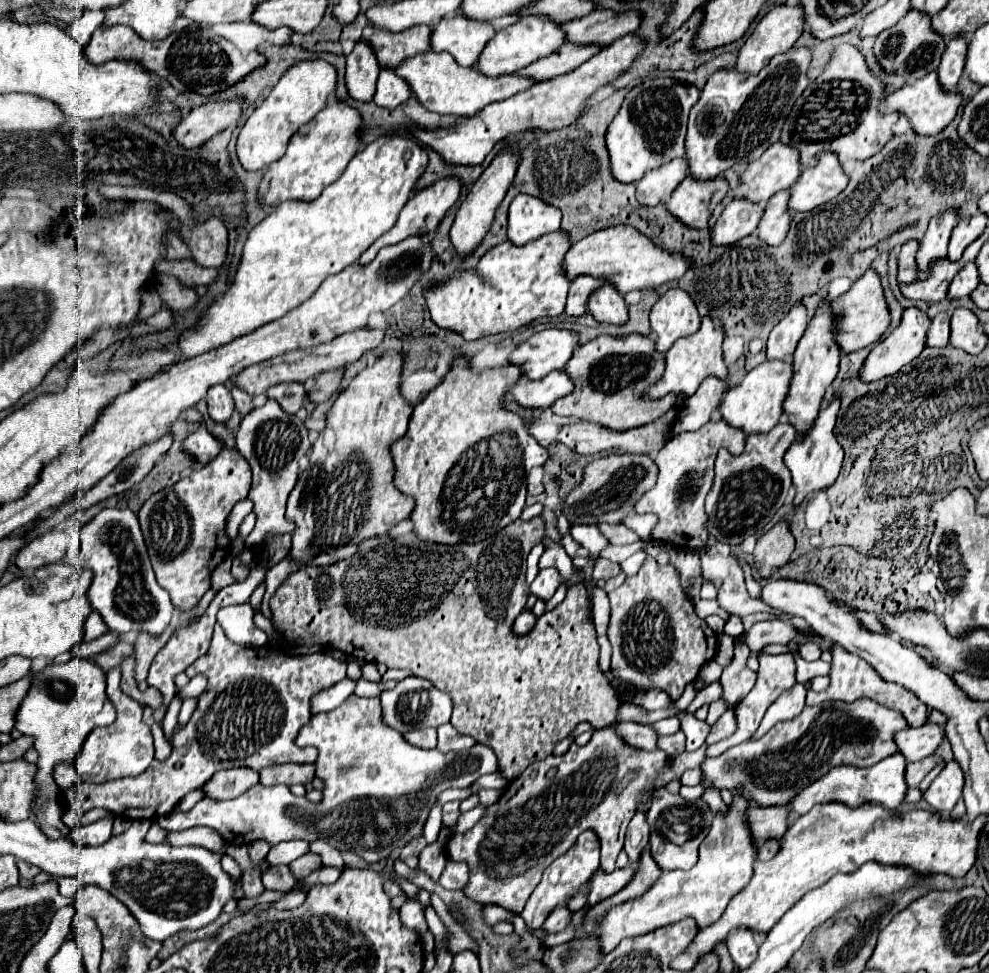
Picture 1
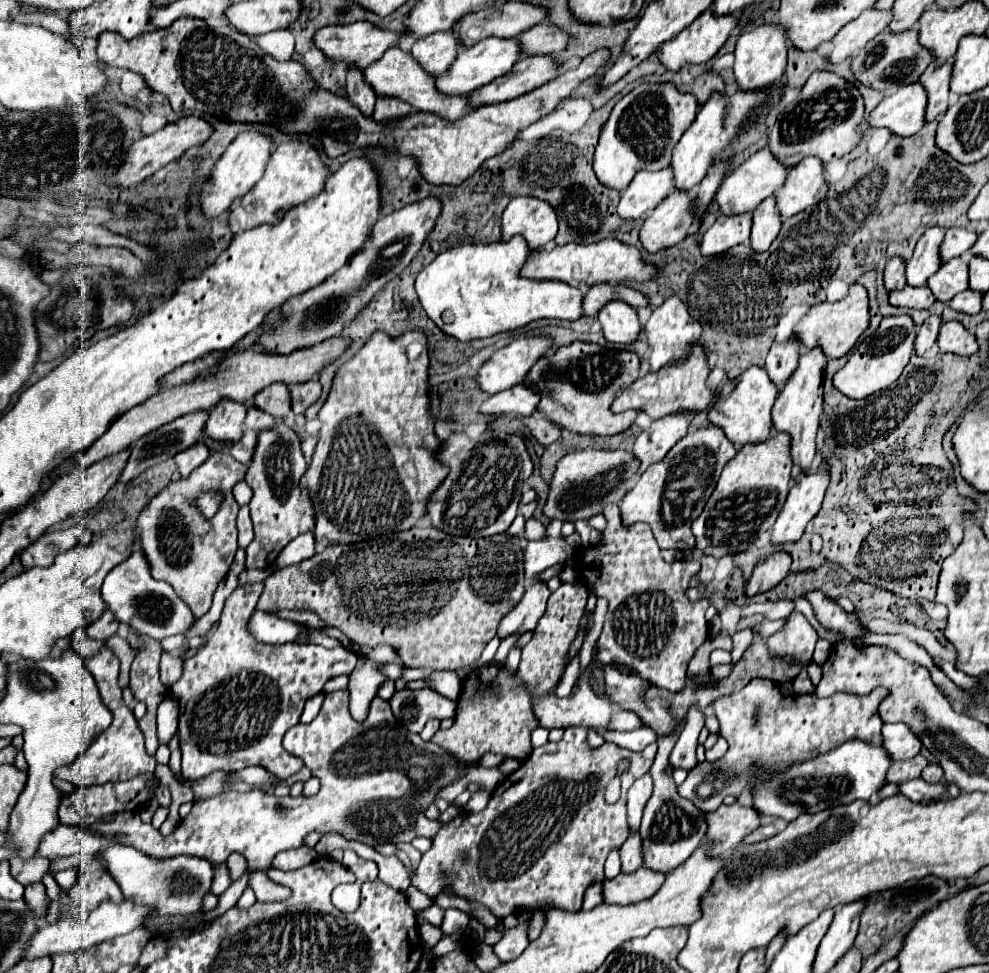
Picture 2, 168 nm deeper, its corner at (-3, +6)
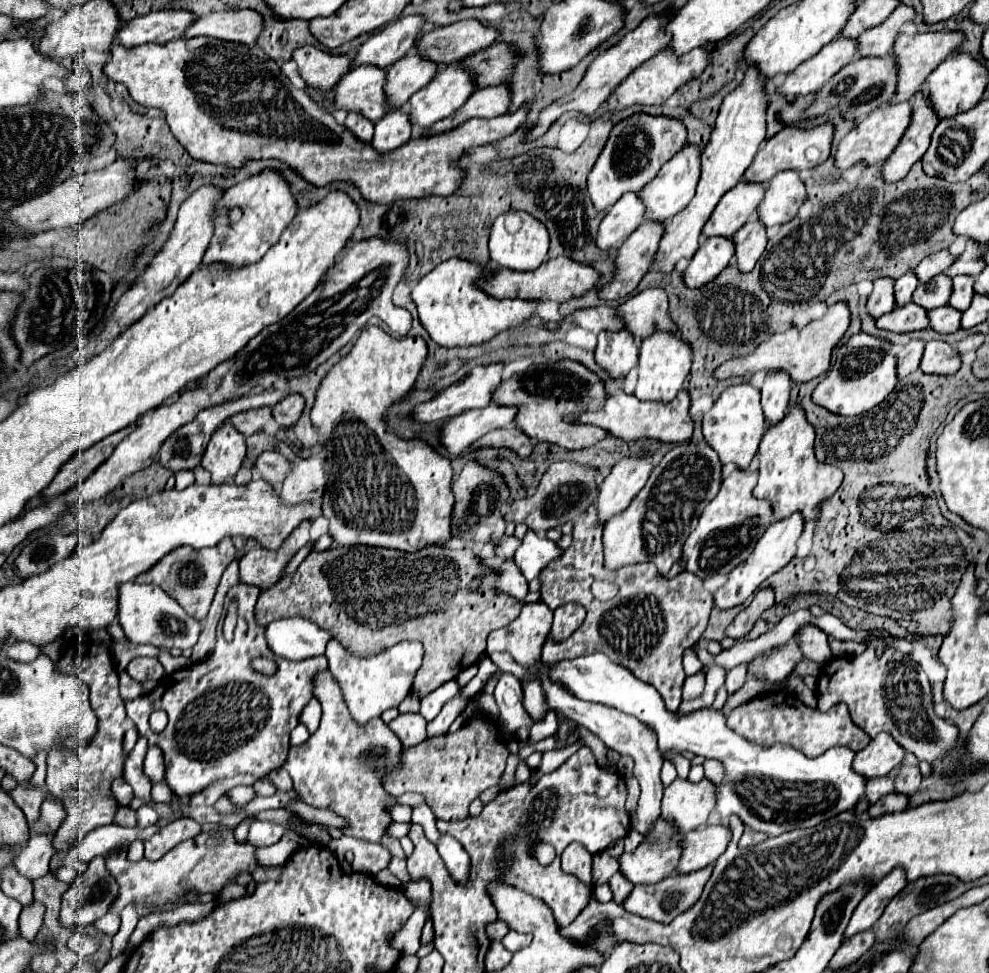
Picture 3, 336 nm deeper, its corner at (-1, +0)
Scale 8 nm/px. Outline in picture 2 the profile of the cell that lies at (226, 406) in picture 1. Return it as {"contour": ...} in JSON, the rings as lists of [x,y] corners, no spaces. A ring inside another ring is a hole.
{"contour":[[[229,399],[219,401],[209,413],[209,421],[205,427],[207,437],[221,445],[233,445],[241,441],[245,415],[247,415],[247,409],[241,403],[235,403]]]}

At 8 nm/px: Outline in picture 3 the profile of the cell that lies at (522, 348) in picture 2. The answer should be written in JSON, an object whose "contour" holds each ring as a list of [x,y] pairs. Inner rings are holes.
{"contour":[[[491,363],[491,365],[477,365],[471,369],[471,373],[459,383],[453,383],[451,387],[447,387],[445,391],[441,391],[435,399],[419,405],[415,411],[413,411],[413,417],[421,423],[431,423],[431,421],[439,421],[439,419],[445,419],[445,417],[453,417],[453,415],[459,415],[467,409],[475,409],[475,407],[487,407],[491,401],[493,401],[493,393],[497,391],[497,387],[501,385],[503,377],[503,367],[505,363]]]}

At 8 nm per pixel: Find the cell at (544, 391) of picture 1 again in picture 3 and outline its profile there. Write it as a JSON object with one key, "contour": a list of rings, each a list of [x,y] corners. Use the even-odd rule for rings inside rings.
{"contour":[[[489,403],[483,409],[469,409],[451,419],[449,423],[445,423],[445,429],[441,433],[441,443],[449,449],[449,453],[459,455],[485,433],[515,425],[515,417],[517,417],[517,407],[513,405]]]}

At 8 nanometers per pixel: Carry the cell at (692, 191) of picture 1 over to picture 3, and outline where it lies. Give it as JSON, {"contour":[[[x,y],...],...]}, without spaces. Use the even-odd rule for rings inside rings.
{"contour":[[[643,221],[619,247],[617,255],[617,277],[599,289],[601,299],[621,299],[627,297],[643,275],[651,269],[655,255],[659,251],[665,225],[657,221]]]}

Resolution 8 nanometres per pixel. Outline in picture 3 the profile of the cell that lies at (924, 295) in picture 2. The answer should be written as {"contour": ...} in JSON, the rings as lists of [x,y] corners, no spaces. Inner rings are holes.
{"contour":[[[909,301],[907,305],[895,305],[893,311],[881,315],[877,319],[877,327],[879,329],[889,329],[895,333],[907,333],[907,331],[917,331],[917,329],[925,329],[929,325],[929,317],[927,317],[927,309],[919,307],[917,303]]]}

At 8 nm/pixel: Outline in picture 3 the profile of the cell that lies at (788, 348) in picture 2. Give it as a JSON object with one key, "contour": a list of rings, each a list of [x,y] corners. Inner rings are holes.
{"contour":[[[767,371],[765,383],[761,387],[761,405],[767,425],[777,423],[785,417],[789,407],[789,375],[785,371]]]}

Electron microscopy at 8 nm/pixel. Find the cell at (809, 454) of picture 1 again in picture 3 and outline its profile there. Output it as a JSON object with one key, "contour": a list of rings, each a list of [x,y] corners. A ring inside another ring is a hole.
{"contour":[[[797,511],[793,513],[791,517],[787,519],[781,519],[781,521],[775,521],[767,531],[765,535],[755,543],[753,547],[753,553],[741,563],[737,565],[731,573],[729,573],[729,579],[727,583],[715,593],[715,603],[719,609],[729,609],[729,607],[735,607],[739,603],[743,603],[753,591],[759,589],[759,585],[769,577],[773,575],[775,571],[779,571],[781,567],[785,567],[793,557],[795,557],[795,551],[797,551],[797,541],[803,533],[803,515]]]}

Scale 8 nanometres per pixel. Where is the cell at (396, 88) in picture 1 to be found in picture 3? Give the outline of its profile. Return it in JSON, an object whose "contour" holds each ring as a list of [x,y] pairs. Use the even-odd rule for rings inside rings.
{"contour":[[[393,111],[375,123],[375,135],[371,143],[377,151],[389,153],[401,147],[401,143],[407,143],[409,137],[411,137],[409,117],[403,111]]]}

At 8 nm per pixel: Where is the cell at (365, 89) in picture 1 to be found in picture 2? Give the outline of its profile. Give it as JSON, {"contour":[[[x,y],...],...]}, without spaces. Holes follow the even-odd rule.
{"contour":[[[349,69],[347,71],[347,99],[365,115],[373,115],[375,107],[375,93],[367,83],[363,81],[363,73],[359,69]]]}

